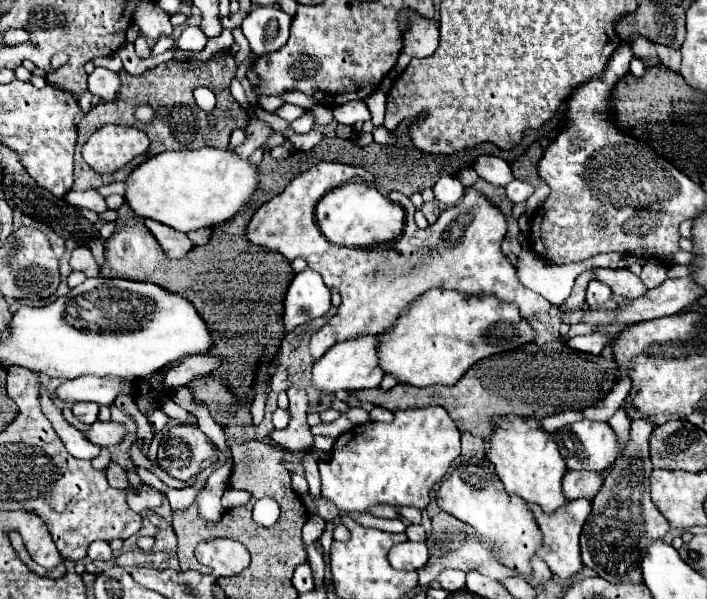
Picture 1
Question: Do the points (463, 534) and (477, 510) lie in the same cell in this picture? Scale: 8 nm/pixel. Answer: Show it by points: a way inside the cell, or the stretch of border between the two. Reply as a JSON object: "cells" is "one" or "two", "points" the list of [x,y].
{"cells":"two","points":[[442,511],[473,527],[479,538],[490,545],[496,559],[501,564],[504,564],[504,567],[512,568],[518,575]]}

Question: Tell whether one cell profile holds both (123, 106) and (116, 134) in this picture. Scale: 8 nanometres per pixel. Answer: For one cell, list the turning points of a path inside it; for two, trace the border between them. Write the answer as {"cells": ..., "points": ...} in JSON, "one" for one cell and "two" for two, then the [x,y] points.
{"cells":"two","points":[[81,152],[85,142],[87,142],[87,138],[90,138],[90,135],[93,135],[95,130],[104,125],[130,126],[141,129],[146,133]]}

